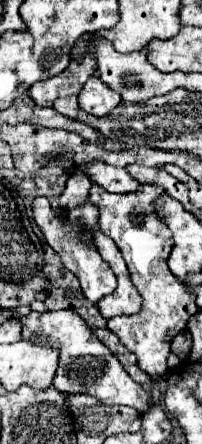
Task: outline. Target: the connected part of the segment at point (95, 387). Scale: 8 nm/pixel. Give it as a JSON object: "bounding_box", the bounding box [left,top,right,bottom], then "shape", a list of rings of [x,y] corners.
{"bounding_box":[20,309,150,413],"shape":[[[72,309],[64,311],[48,311],[48,313],[36,313],[20,317],[22,321],[22,339],[48,343],[50,337],[54,337],[54,349],[58,349],[58,371],[52,381],[54,389],[60,393],[86,393],[90,397],[96,397],[98,401],[106,405],[126,405],[134,407],[140,413],[150,409],[148,393],[138,385],[134,379],[128,377],[120,361],[112,355],[112,351],[90,333],[90,327],[74,313]]]}

